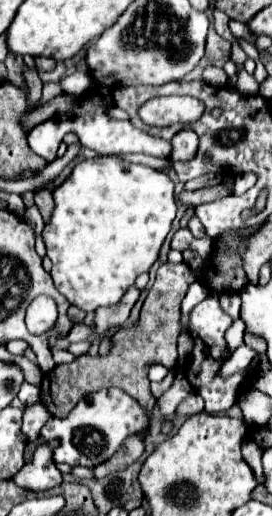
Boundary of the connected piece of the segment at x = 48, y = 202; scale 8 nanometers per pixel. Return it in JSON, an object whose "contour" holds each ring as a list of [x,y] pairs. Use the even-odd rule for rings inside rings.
{"contour":[[[46,188],[40,190],[40,192],[36,192],[36,206],[40,208],[44,224],[48,224],[52,212],[54,212],[54,198],[52,198],[52,194]]]}

